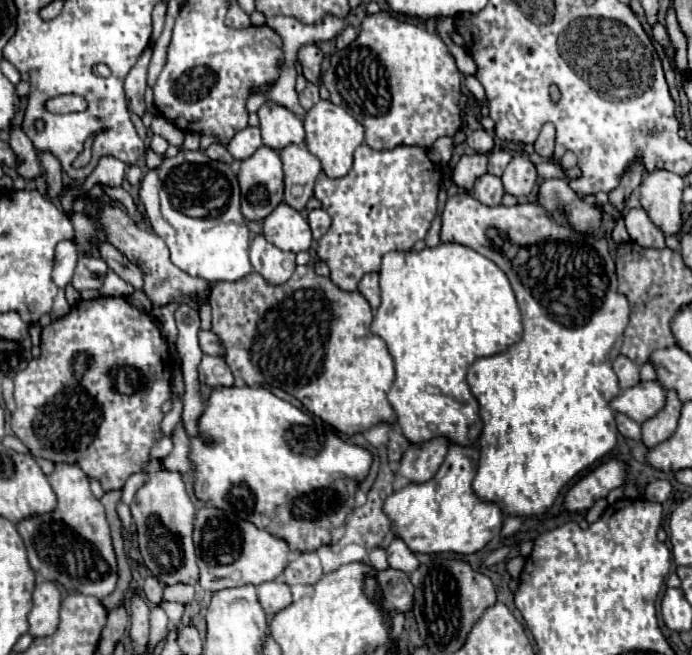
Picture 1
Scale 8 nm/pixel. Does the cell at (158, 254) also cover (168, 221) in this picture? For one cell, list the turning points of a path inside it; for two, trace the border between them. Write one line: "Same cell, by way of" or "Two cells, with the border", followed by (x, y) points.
Two cells, with the border (151, 231), (155, 232), (165, 241), (170, 251), (171, 261), (179, 269), (188, 273), (191, 277), (198, 277), (208, 280), (208, 282)

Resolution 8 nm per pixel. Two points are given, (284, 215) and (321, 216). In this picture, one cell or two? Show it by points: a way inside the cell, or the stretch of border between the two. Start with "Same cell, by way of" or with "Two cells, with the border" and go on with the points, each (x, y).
Two cells, with the border (306, 217), (309, 222), (310, 230), (312, 231), (315, 243)

